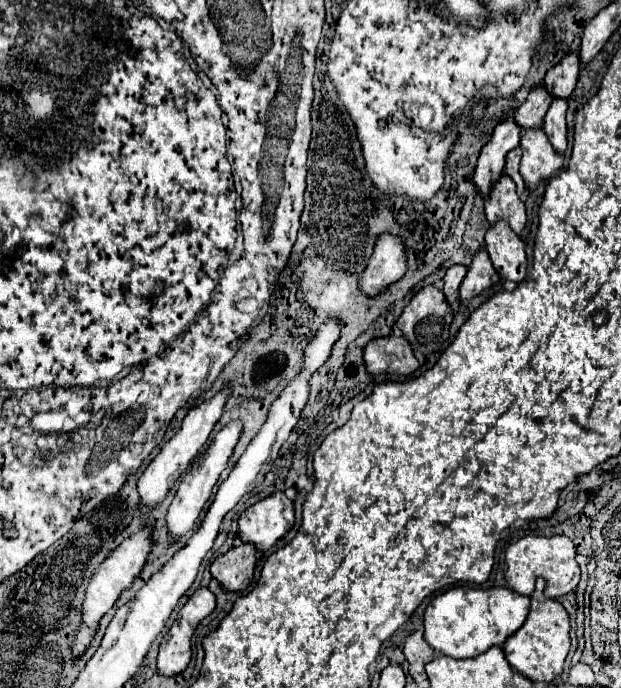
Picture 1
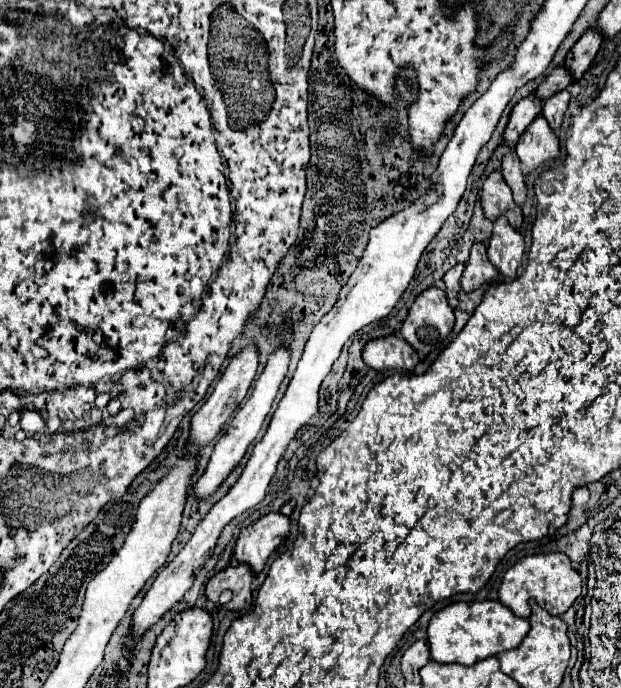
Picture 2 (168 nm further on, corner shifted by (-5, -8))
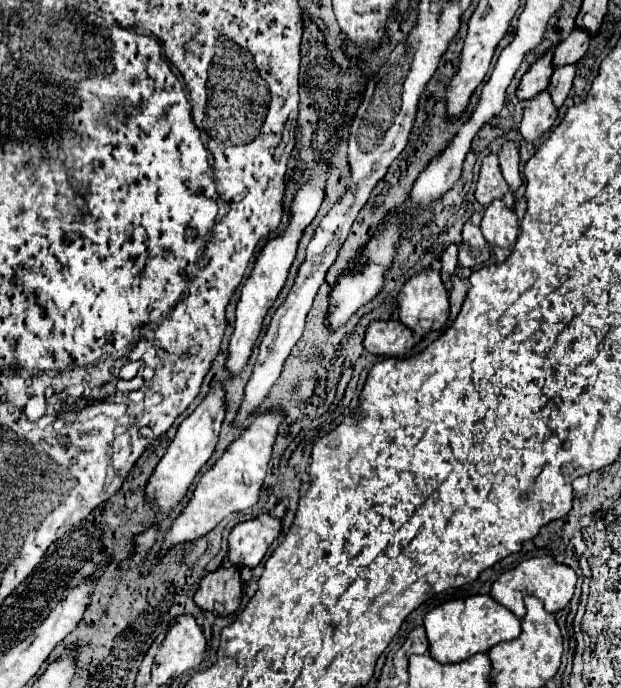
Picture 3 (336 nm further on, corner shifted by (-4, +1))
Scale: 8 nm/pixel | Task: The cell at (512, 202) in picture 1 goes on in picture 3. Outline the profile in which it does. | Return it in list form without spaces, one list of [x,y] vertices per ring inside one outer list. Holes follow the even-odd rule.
[[[496,155],[484,157],[474,195],[476,195],[478,203],[484,207],[488,207],[494,199],[502,199],[510,209],[514,209],[514,193],[510,191],[508,183],[504,181],[504,177],[500,173]]]

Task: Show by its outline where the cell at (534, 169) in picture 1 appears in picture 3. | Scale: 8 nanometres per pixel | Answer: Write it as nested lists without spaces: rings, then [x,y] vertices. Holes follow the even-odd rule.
[[[542,91],[534,99],[524,103],[524,117],[520,123],[520,133],[526,141],[538,141],[544,133],[550,131],[558,117],[556,107],[552,105],[550,93]]]

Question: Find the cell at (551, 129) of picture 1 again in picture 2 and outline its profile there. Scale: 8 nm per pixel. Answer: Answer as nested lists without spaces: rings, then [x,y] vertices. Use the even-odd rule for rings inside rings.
[[[563,90],[563,92],[557,92],[553,94],[551,98],[545,100],[543,104],[543,116],[547,118],[549,126],[553,130],[557,130],[563,122],[563,114],[567,110],[567,104],[569,104],[569,90]]]

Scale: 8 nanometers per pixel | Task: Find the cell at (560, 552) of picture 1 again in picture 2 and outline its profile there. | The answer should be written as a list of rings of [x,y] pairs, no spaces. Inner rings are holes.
[[[537,554],[525,556],[511,566],[499,586],[499,602],[507,606],[515,616],[529,616],[529,600],[533,598],[551,616],[561,616],[581,594],[581,576],[571,568],[571,560],[565,554]]]

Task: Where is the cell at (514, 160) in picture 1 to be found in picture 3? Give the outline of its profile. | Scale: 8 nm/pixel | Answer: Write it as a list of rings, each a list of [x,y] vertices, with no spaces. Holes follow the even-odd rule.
[[[512,141],[504,143],[500,153],[500,169],[502,169],[502,175],[506,179],[506,183],[510,185],[512,191],[516,191],[520,185],[522,185],[522,177],[520,177],[520,159],[518,159],[518,149],[514,147]]]

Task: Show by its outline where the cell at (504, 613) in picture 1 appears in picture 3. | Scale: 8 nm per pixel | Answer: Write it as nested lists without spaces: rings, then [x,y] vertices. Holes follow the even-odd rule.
[[[472,595],[466,599],[446,601],[424,615],[424,627],[430,641],[430,655],[440,663],[458,663],[476,653],[490,651],[500,641],[516,639],[522,631],[520,619],[510,609],[496,603],[490,595]]]

